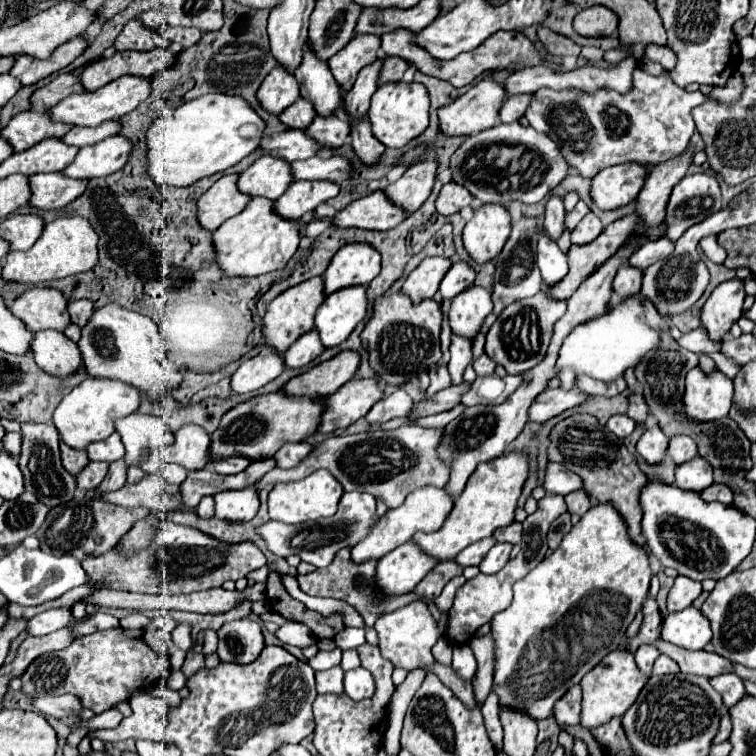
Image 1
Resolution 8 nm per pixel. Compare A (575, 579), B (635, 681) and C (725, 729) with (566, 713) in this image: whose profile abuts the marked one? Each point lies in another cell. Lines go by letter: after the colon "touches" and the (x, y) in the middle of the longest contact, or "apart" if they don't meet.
A: touches (563, 696)
B: touches (581, 704)
C: apart

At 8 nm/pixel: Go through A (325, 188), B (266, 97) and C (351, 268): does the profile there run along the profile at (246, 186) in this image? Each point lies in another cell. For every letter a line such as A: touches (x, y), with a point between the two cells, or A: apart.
A: touches (284, 191)
B: apart
C: apart

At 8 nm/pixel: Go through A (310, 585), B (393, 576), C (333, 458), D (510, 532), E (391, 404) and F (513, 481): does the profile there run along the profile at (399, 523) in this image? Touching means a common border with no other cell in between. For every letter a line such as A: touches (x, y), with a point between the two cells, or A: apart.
A: touches (361, 561)
B: touches (394, 548)
C: touches (417, 489)
D: apart
E: apart
F: touches (442, 524)

